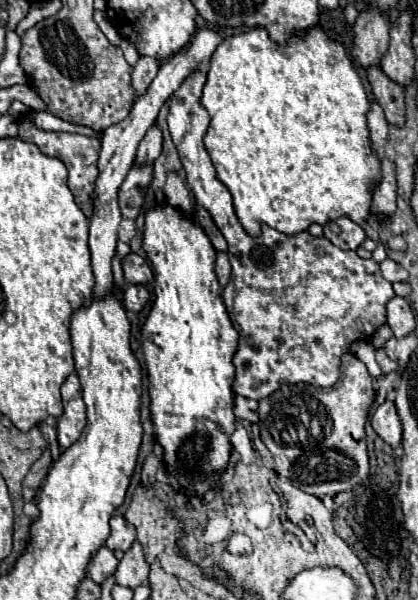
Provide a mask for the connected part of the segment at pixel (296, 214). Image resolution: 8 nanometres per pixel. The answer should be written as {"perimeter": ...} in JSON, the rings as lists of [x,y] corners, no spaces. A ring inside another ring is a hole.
{"perimeter":[[[255,27],[251,31],[227,37],[211,55],[211,63],[209,63],[209,71],[207,71],[207,83],[203,87],[203,95],[201,95],[201,105],[207,109],[211,123],[209,129],[205,133],[205,149],[209,151],[209,157],[215,165],[217,171],[217,179],[229,189],[231,197],[233,197],[233,205],[235,205],[235,213],[243,225],[243,229],[251,235],[257,237],[261,235],[261,225],[269,225],[281,233],[287,235],[295,235],[305,231],[311,223],[319,223],[325,225],[327,221],[333,221],[337,217],[349,215],[355,223],[359,223],[366,231],[368,229],[367,217],[369,217],[369,209],[371,209],[371,197],[373,197],[373,189],[375,185],[381,181],[381,161],[379,157],[373,153],[371,149],[371,139],[369,139],[369,127],[367,127],[367,111],[369,111],[369,97],[367,91],[363,87],[363,81],[359,77],[357,67],[353,65],[353,61],[349,59],[345,47],[341,41],[331,39],[321,27],[311,27],[305,29],[303,33],[293,35],[287,43],[279,45],[275,43],[267,29],[263,27]]]}

